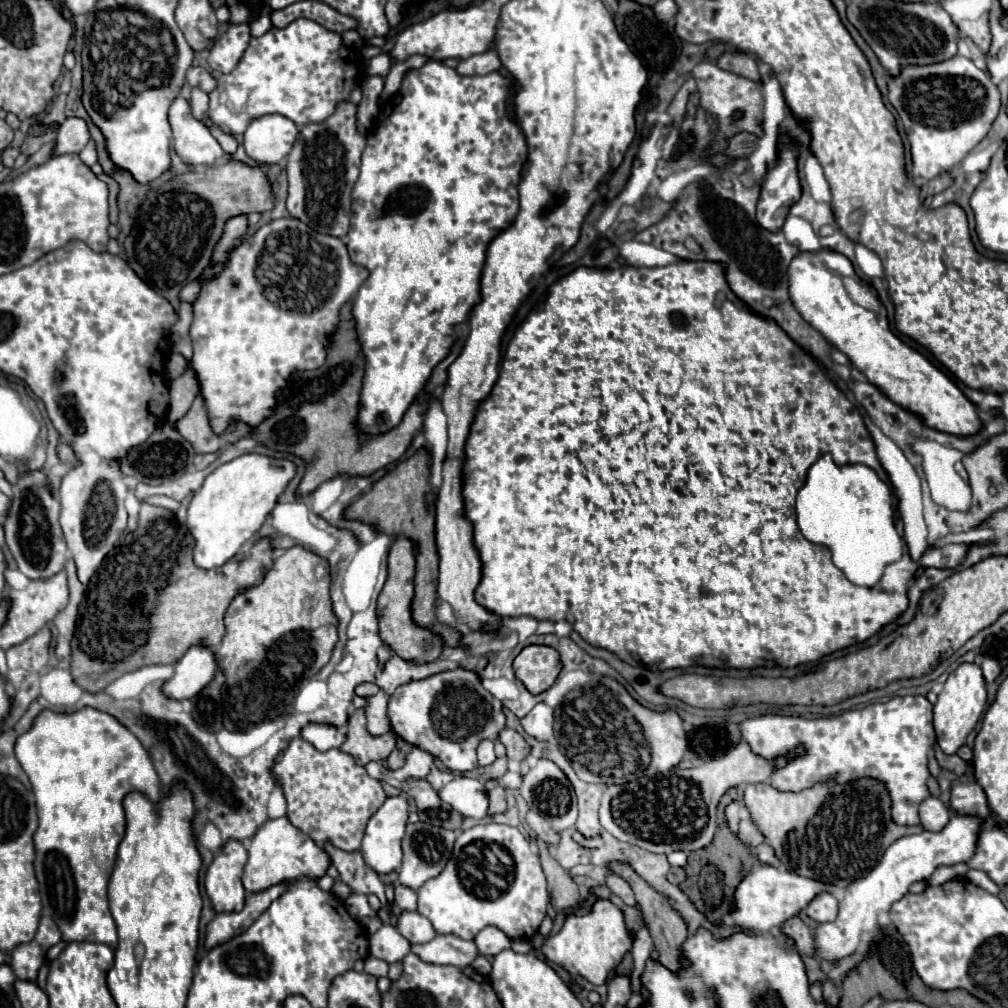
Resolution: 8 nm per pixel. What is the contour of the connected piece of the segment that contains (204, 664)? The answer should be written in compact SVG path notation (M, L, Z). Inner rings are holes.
M190 648L176 664L174 674L162 684L162 694L172 700L186 700L196 696L216 672L216 658L212 648Z

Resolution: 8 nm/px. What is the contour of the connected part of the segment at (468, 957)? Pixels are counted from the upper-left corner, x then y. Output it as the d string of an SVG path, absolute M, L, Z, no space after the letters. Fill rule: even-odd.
M440 934L426 944L414 944L412 952L428 964L452 964L460 968L470 966L478 956L478 948L472 940L462 940L454 934Z

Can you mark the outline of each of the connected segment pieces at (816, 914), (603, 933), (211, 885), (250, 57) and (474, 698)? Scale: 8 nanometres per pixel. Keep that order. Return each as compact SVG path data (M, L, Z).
M820 892L816 898L806 906L806 914L816 922L834 920L838 914L838 900L830 892Z
M598 900L588 916L568 916L562 930L550 936L542 948L548 960L560 964L570 974L580 974L588 982L600 986L606 982L614 966L632 950L632 936L624 926L624 914L610 900Z
M228 840L208 866L204 888L216 912L240 912L244 908L242 868L246 858L244 846L238 840Z
M294 20L288 28L272 28L264 36L250 40L238 66L230 74L222 74L218 86L209 94L206 118L230 136L242 134L254 118L264 114L282 114L298 126L324 122L334 112L338 102L350 98L350 90L358 86L362 68L364 60L342 44L340 34L328 32L314 20Z
M456 668L450 672L440 672L436 676L428 676L424 680L408 682L390 696L388 700L388 720L392 730L406 740L408 744L430 752L432 756L440 758L442 764L450 772L466 772L476 768L476 748L482 740L496 740L498 734L506 726L506 716L502 702L496 700L480 682L480 676L466 668Z

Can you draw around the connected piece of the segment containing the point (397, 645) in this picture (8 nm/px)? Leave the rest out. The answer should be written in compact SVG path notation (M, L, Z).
M400 536L394 540L390 554L388 554L388 578L378 596L376 614L378 614L382 642L388 648L392 648L402 660L414 662L414 664L426 664L440 656L444 642L440 636L436 636L430 630L424 630L422 626L414 624L414 620L412 620L410 606L412 606L412 596L414 596L414 572L416 572L414 544L408 538Z

